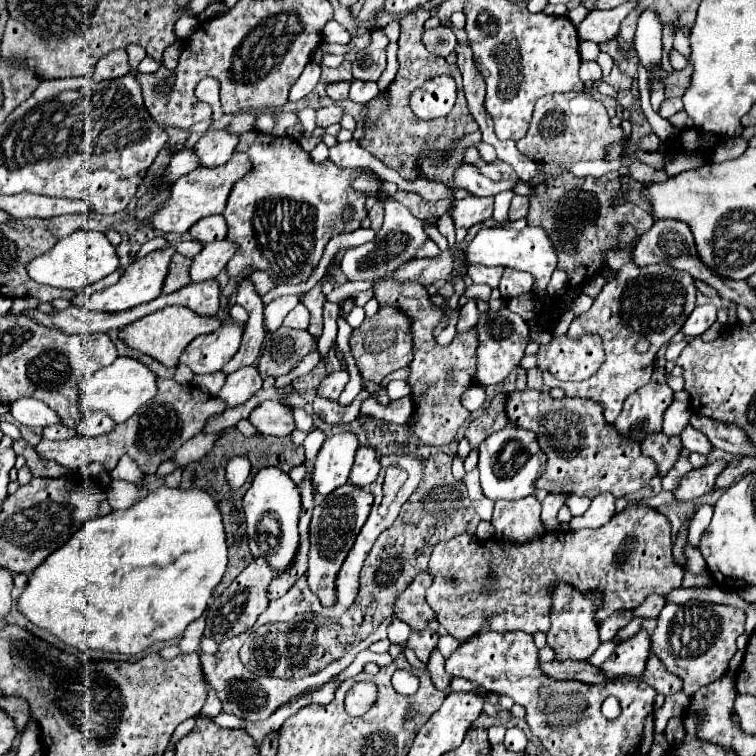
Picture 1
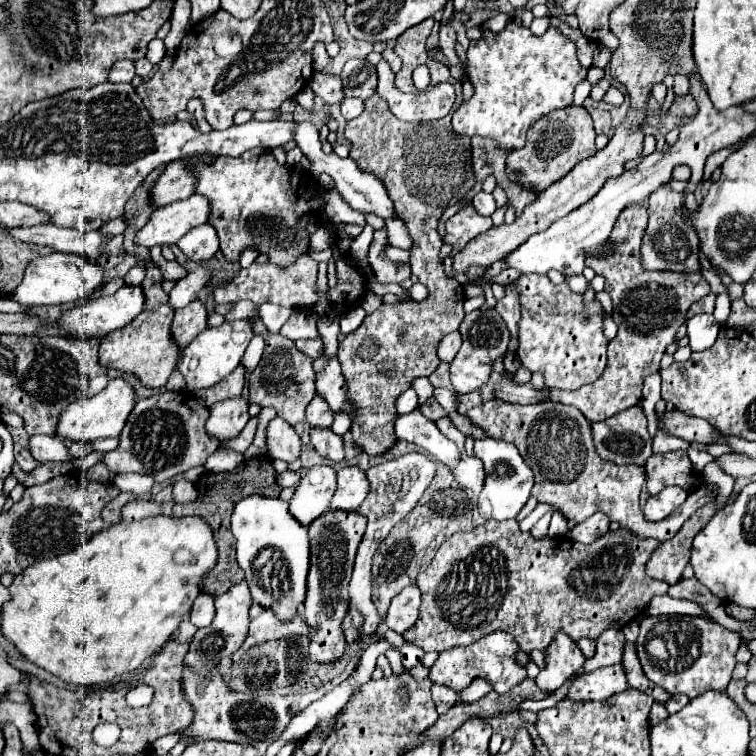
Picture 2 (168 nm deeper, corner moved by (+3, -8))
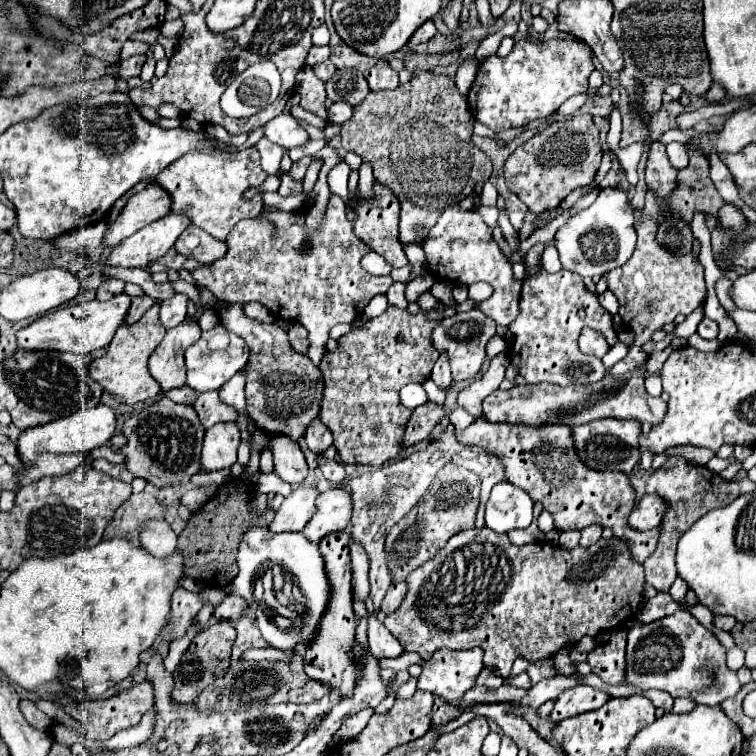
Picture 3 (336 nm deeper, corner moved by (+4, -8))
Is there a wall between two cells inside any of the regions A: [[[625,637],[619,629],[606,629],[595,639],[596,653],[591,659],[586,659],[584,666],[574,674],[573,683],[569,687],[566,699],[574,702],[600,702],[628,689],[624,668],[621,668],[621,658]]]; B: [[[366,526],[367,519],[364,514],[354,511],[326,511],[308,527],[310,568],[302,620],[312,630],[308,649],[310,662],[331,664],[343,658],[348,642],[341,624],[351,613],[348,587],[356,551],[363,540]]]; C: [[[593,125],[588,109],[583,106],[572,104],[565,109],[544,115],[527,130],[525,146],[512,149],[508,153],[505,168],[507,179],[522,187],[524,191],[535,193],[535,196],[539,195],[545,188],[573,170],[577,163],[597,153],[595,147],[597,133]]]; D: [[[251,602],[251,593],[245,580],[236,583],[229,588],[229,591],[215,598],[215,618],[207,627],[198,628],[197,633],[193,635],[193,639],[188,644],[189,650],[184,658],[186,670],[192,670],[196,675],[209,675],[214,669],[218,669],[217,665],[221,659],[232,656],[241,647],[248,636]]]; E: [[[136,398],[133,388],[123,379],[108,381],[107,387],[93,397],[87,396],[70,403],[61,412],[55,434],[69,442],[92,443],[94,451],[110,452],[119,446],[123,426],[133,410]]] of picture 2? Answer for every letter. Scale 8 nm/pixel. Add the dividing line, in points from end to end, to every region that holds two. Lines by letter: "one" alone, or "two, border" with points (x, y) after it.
A: two, border (619, 664), (605, 665), (575, 677)
B: one
C: one
D: one
E: two, border (118, 438), (96, 438), (91, 442)

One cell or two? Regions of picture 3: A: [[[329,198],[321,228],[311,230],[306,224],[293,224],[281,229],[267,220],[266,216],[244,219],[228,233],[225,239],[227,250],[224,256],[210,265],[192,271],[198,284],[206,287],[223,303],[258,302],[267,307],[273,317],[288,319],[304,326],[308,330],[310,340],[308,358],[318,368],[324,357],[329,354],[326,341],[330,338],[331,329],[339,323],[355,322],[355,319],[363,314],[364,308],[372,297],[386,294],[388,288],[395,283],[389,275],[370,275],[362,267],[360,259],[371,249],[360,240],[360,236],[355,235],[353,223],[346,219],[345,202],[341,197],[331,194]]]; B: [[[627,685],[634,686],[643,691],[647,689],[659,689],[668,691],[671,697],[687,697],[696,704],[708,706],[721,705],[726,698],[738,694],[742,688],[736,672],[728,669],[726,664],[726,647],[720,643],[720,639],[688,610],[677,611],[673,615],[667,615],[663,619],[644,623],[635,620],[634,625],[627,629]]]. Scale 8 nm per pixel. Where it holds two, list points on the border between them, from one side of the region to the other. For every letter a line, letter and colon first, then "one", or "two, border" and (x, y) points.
A: one
B: one

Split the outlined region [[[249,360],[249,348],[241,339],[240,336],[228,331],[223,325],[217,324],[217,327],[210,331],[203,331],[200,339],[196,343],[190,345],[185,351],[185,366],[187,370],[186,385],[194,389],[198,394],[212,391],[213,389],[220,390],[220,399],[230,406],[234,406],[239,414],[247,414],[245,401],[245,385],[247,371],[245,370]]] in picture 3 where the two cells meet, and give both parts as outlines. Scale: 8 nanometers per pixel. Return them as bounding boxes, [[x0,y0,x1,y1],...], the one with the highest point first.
[[185,325,249,394],[220,369,247,414]]

